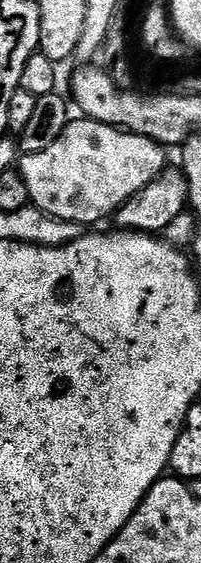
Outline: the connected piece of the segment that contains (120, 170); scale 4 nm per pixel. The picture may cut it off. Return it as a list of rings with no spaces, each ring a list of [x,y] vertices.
[[[89,118],[71,119],[70,125],[48,146],[48,150],[40,150],[40,154],[25,154],[20,160],[20,171],[24,178],[24,186],[28,186],[30,204],[73,224],[98,226],[105,216],[113,217],[144,186],[148,186],[157,176],[167,171],[167,149],[143,136],[137,136],[121,128],[113,128],[110,124],[101,124]]]

